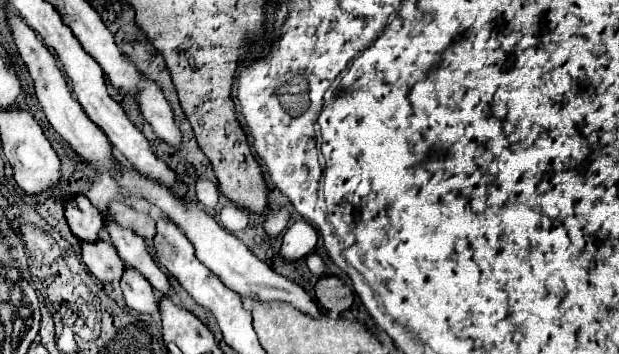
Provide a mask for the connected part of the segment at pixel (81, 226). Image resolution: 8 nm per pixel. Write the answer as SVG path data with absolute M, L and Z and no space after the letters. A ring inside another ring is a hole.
M85 196L69 200L65 204L65 216L71 232L83 242L97 242L101 228L105 228L103 214Z

